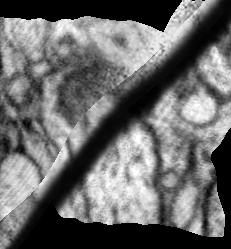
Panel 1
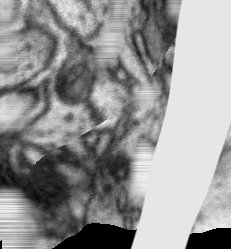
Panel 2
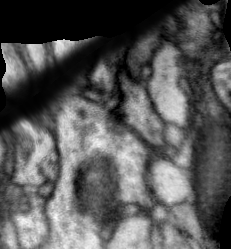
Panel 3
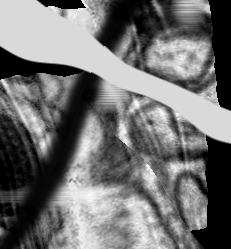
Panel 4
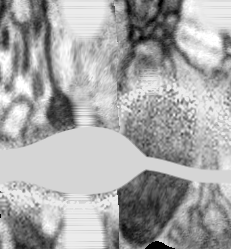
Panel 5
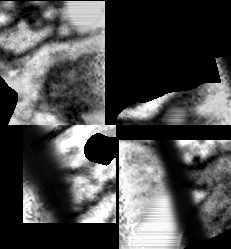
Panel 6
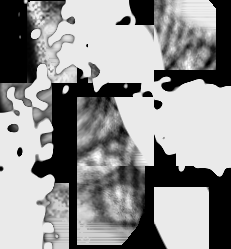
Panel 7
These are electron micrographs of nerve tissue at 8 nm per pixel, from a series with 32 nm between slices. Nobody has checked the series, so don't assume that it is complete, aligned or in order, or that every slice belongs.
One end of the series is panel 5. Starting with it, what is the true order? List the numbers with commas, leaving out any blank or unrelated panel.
5, 1, 6, 3, 7, 4, 2

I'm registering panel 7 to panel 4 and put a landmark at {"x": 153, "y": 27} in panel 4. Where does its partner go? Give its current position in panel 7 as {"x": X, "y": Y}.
{"x": 124, "y": 178}

